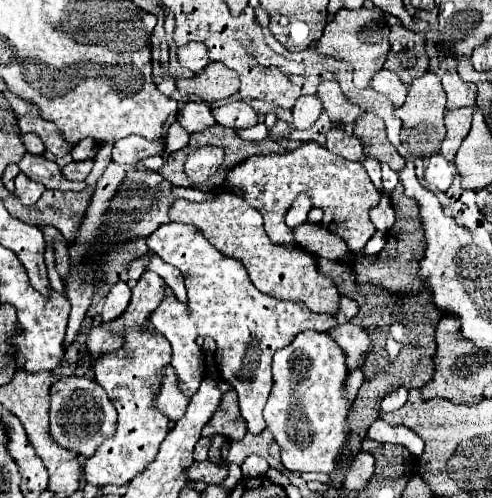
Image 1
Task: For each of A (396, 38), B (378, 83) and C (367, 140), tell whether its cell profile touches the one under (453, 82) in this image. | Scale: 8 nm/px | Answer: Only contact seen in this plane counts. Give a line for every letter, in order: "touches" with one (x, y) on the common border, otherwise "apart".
A: apart
B: apart
C: apart

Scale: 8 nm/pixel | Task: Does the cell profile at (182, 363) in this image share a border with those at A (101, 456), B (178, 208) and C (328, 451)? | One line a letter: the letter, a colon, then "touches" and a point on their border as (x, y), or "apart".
A: touches (166, 339)
B: touches (247, 271)
C: touches (271, 365)

